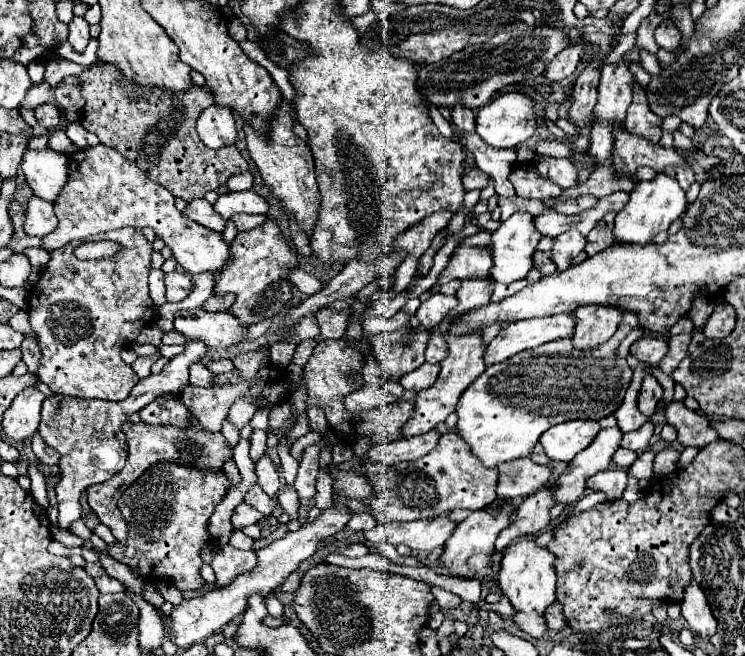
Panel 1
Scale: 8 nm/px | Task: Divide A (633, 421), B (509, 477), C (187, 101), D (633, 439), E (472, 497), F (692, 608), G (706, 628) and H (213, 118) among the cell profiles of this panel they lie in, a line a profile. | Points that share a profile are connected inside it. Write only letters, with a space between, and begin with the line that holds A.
A
B
C
D
E
F G
H

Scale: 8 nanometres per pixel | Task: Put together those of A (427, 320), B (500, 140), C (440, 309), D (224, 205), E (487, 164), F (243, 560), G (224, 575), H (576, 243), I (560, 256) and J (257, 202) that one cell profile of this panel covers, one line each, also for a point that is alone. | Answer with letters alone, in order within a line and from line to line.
A C
B
D J
E
F G
H I

